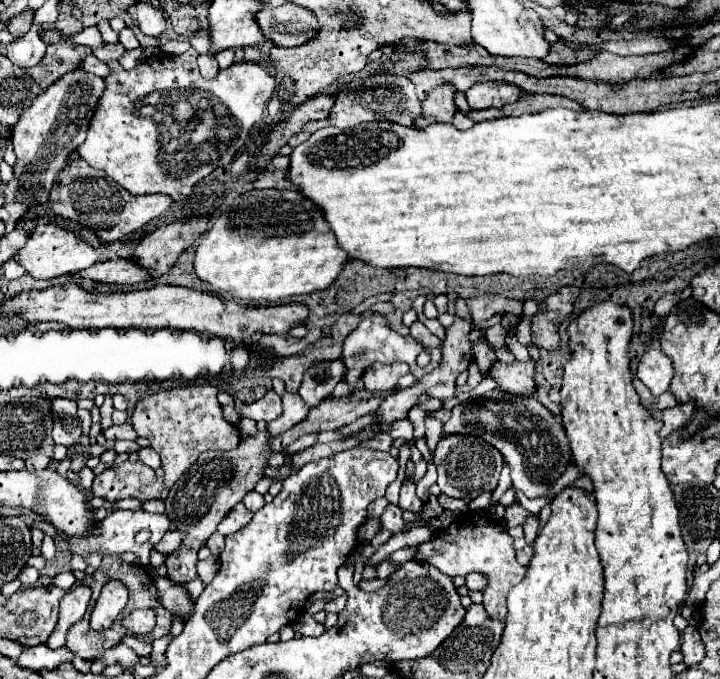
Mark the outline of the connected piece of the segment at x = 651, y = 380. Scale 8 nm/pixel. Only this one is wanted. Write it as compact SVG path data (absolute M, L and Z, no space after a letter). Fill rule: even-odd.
M646 349L646 353L642 355L640 363L638 363L638 371L636 377L654 393L660 395L662 391L666 391L670 387L670 381L674 377L674 365L672 359L666 357L666 353L662 349Z

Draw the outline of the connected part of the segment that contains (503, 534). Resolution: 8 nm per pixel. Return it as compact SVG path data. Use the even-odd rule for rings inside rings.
M464 511L450 527L438 529L434 539L416 545L416 561L430 563L450 577L468 575L470 571L480 571L490 579L490 585L484 591L484 607L492 619L506 619L506 595L508 591L520 583L526 575L526 567L518 565L514 539L508 535L502 521L488 517L484 511Z

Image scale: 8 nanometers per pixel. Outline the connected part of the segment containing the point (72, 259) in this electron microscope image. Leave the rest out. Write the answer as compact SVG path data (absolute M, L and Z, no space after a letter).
M38 225L30 233L26 245L14 255L14 259L20 265L24 265L26 273L30 273L34 279L52 279L52 277L70 275L74 271L80 271L80 269L94 265L98 261L98 255L86 241L82 241L72 231L66 231L66 229L56 227L56 225Z

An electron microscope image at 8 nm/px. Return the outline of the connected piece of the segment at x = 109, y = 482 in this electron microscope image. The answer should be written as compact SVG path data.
M124 461L122 465L108 467L92 483L92 495L116 502L126 497L144 499L166 499L168 489L162 479L158 481L154 469L140 461Z

